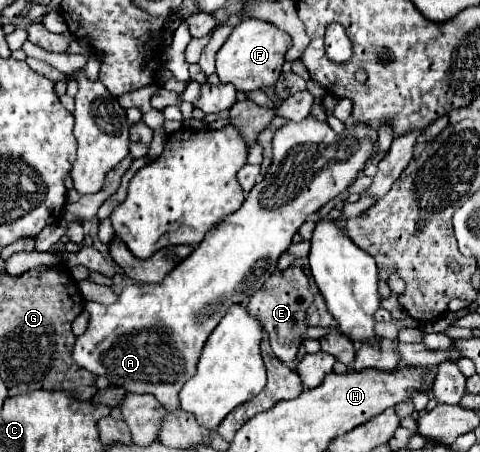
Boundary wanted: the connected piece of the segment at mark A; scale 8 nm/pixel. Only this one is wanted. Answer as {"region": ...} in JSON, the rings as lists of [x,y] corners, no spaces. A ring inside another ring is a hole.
{"region":[[[310,116],[304,118],[304,120],[300,120],[300,122],[288,122],[288,124],[284,124],[282,128],[278,128],[276,134],[274,134],[272,146],[274,146],[274,160],[272,160],[270,172],[250,190],[250,194],[248,194],[248,198],[244,200],[244,204],[240,206],[240,210],[236,210],[234,214],[226,216],[220,224],[216,224],[216,226],[206,234],[206,238],[194,248],[194,252],[192,252],[186,260],[182,260],[182,264],[178,264],[178,268],[174,268],[160,284],[134,284],[134,286],[126,286],[126,288],[118,294],[118,300],[116,300],[114,304],[110,304],[110,306],[98,306],[98,310],[94,310],[94,314],[92,314],[92,318],[90,318],[90,322],[88,322],[86,332],[76,338],[76,344],[74,344],[74,350],[72,350],[72,360],[74,360],[80,368],[84,368],[84,370],[88,370],[88,372],[92,372],[92,374],[96,374],[96,376],[106,376],[106,378],[110,378],[110,384],[112,384],[112,386],[124,388],[126,392],[152,394],[152,396],[158,398],[158,402],[160,402],[166,410],[178,408],[178,406],[180,406],[180,404],[178,404],[178,392],[180,392],[182,384],[194,374],[194,368],[196,368],[196,362],[198,362],[200,350],[202,350],[206,338],[210,336],[210,332],[216,328],[218,320],[226,314],[226,308],[230,308],[232,304],[246,304],[246,300],[248,300],[248,298],[270,278],[270,274],[276,270],[276,264],[278,264],[280,254],[290,246],[292,236],[294,236],[296,230],[306,222],[306,218],[308,218],[310,214],[314,214],[316,210],[320,210],[328,200],[332,200],[334,196],[338,196],[342,190],[346,190],[346,188],[354,182],[356,174],[364,168],[364,162],[366,162],[366,160],[376,152],[376,148],[378,148],[376,144],[370,144],[370,142],[368,142],[366,132],[364,132],[364,124],[356,124],[356,122],[348,120],[348,122],[346,122],[346,132],[344,132],[344,134],[336,134],[326,122],[314,120],[314,118],[310,118]]]}

